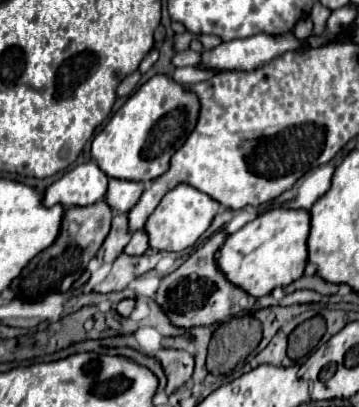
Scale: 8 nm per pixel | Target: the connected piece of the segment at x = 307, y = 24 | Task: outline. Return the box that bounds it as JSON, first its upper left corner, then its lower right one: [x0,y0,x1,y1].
[293,17,313,40]

